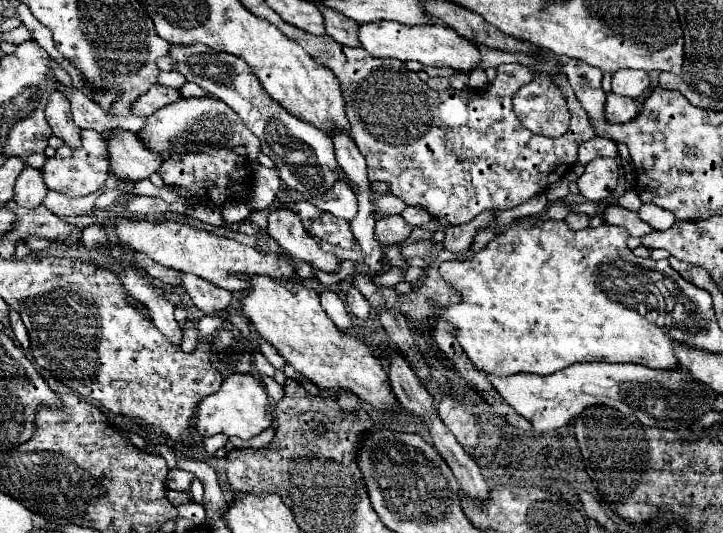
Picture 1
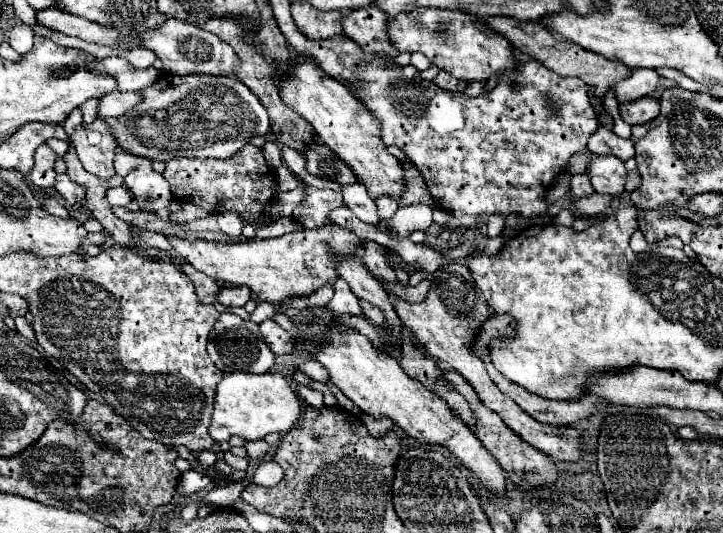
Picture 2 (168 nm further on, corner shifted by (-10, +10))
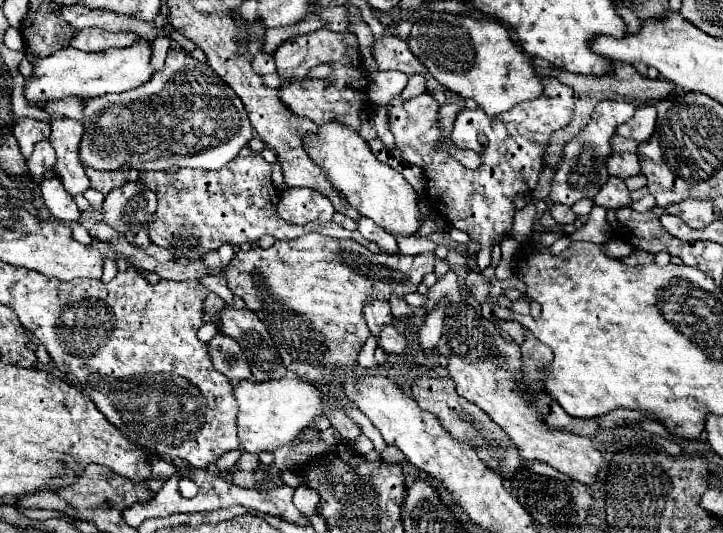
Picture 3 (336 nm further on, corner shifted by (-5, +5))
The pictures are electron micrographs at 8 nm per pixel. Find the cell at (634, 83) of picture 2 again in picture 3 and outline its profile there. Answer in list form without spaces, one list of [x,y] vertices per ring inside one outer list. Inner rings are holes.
[[[602,100],[602,102],[596,104],[594,112],[590,114],[588,124],[562,150],[562,162],[554,172],[552,190],[550,190],[550,200],[552,202],[572,206],[572,204],[580,202],[582,198],[592,200],[598,194],[598,190],[606,184],[606,178],[610,176],[608,170],[606,170],[606,160],[612,154],[610,138],[616,134],[616,128],[620,124],[624,124],[624,122],[628,122],[632,118],[634,112],[636,112],[636,106],[632,106],[628,102]]]

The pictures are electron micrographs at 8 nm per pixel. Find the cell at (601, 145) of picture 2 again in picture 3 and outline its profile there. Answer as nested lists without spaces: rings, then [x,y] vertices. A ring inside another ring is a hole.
[[[612,154],[606,162],[610,176],[618,176],[618,178],[630,178],[640,174],[640,162],[636,154]]]

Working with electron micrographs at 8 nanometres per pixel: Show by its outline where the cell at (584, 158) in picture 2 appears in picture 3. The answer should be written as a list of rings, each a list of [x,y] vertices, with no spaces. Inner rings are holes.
[[[616,62],[614,64],[614,72],[612,74],[604,74],[604,76],[582,76],[582,74],[570,74],[566,70],[560,70],[560,76],[558,80],[562,84],[570,84],[572,90],[576,90],[576,96],[574,96],[574,118],[570,120],[570,126],[564,126],[562,130],[556,130],[552,136],[550,136],[550,142],[546,146],[546,166],[550,168],[556,168],[558,162],[560,162],[560,156],[562,156],[562,146],[566,142],[570,142],[588,122],[588,116],[590,112],[594,110],[594,106],[600,102],[600,100],[618,100],[618,102],[630,102],[634,106],[642,106],[642,104],[658,104],[660,100],[666,100],[672,96],[674,92],[674,84],[668,82],[668,80],[652,80],[648,76],[642,76],[636,72],[636,68],[632,64],[622,64],[622,62]]]

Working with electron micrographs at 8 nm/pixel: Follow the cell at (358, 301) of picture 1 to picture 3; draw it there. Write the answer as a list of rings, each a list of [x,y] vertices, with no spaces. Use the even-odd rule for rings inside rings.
[[[390,324],[390,326],[384,326],[382,328],[382,334],[380,334],[380,346],[388,352],[388,354],[402,354],[406,350],[406,338],[400,334],[400,330]]]

